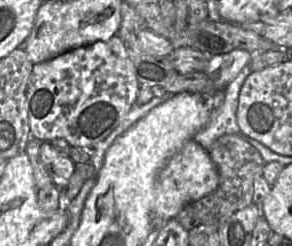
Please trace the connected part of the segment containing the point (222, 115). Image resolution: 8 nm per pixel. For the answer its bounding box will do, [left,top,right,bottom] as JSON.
[194,65,252,151]

